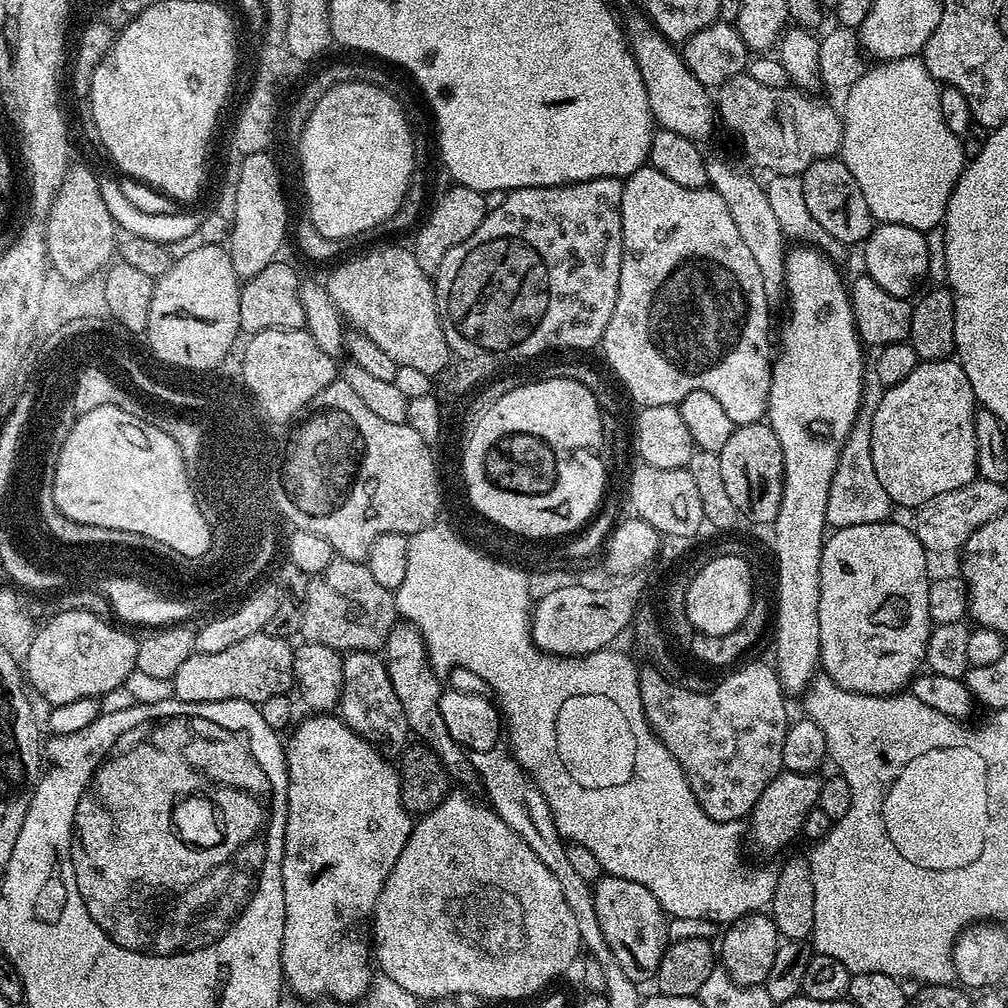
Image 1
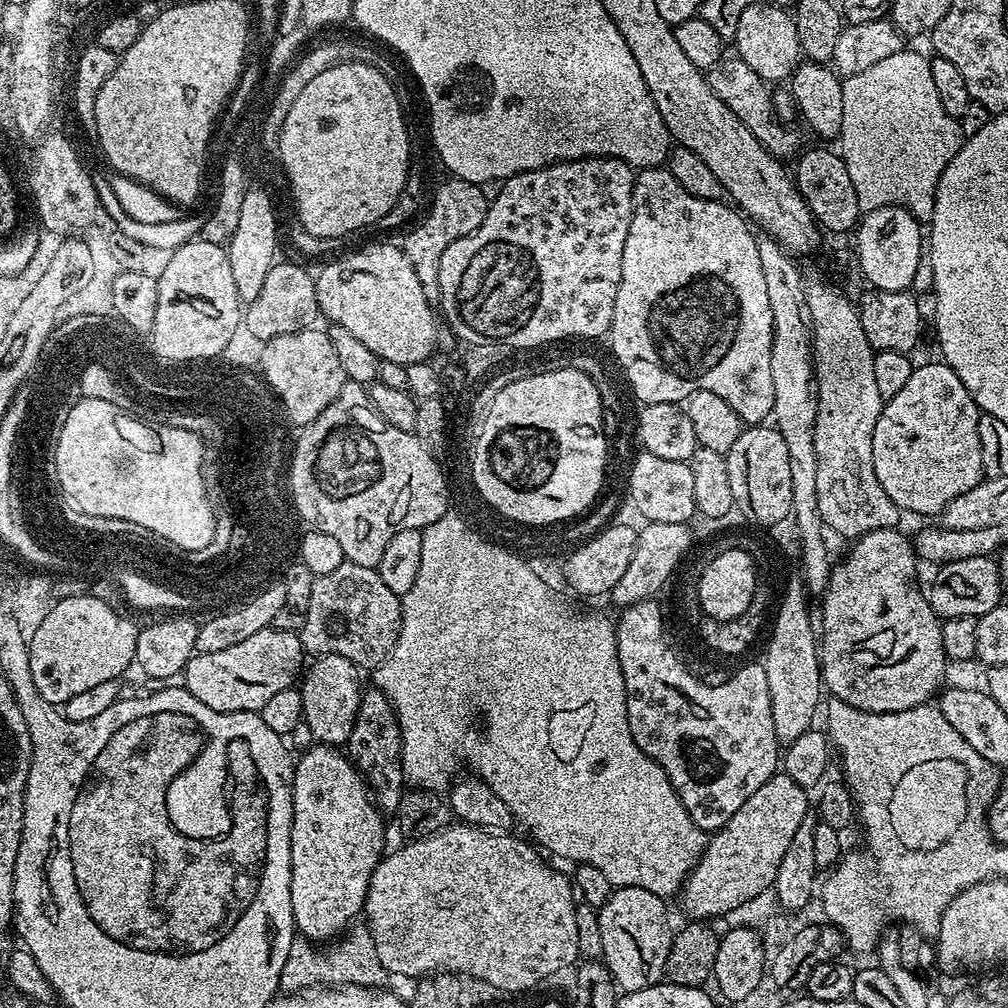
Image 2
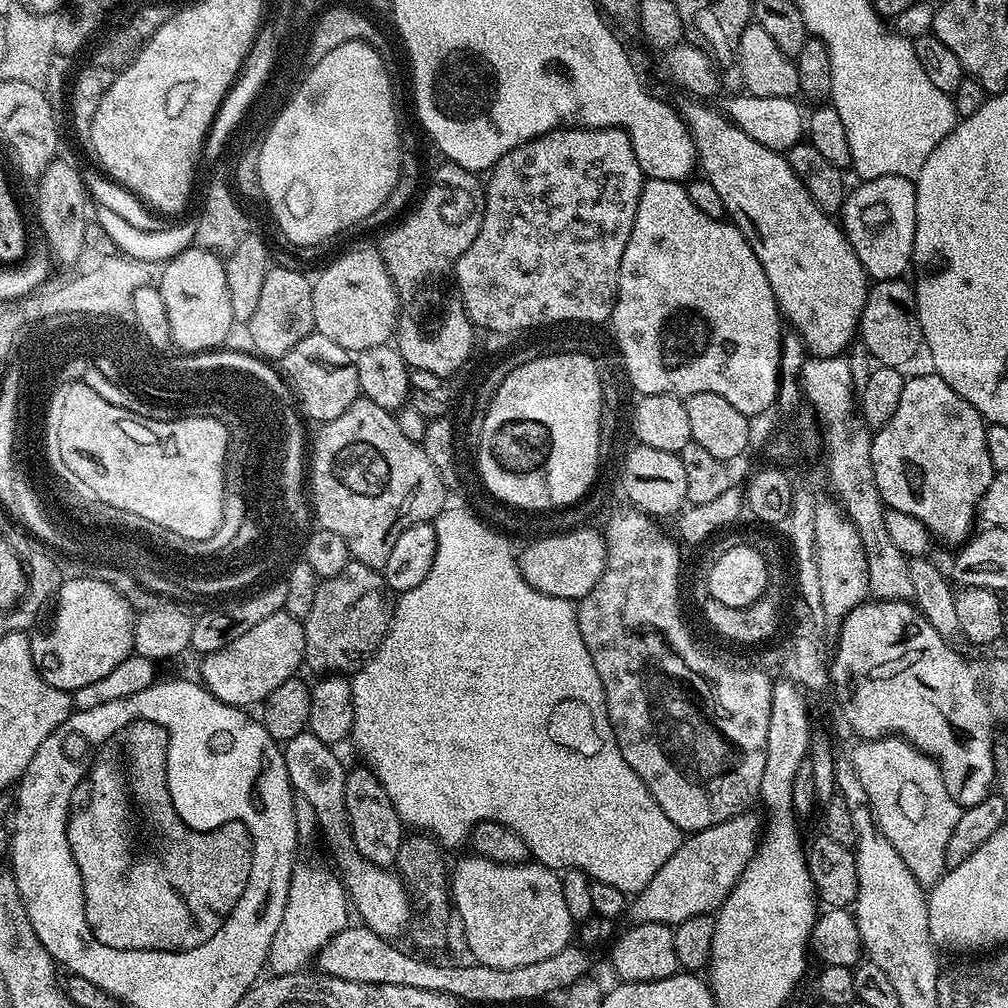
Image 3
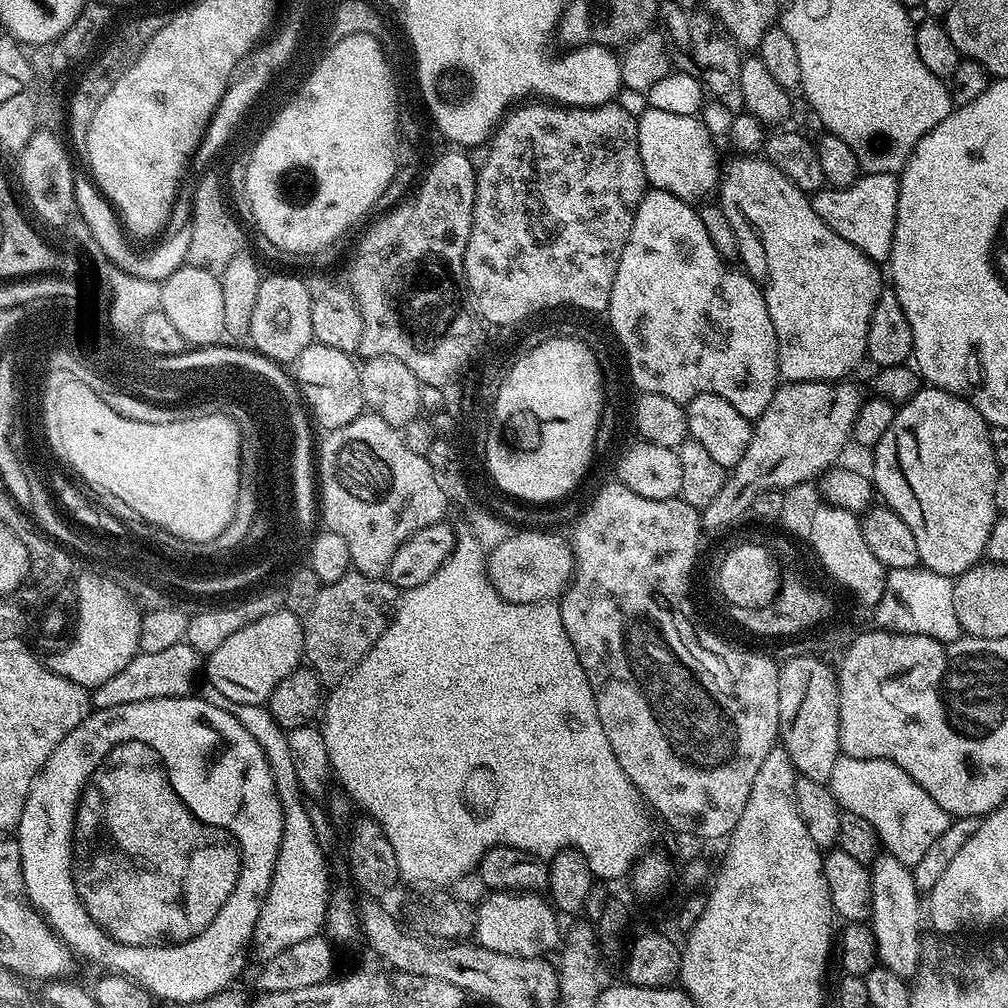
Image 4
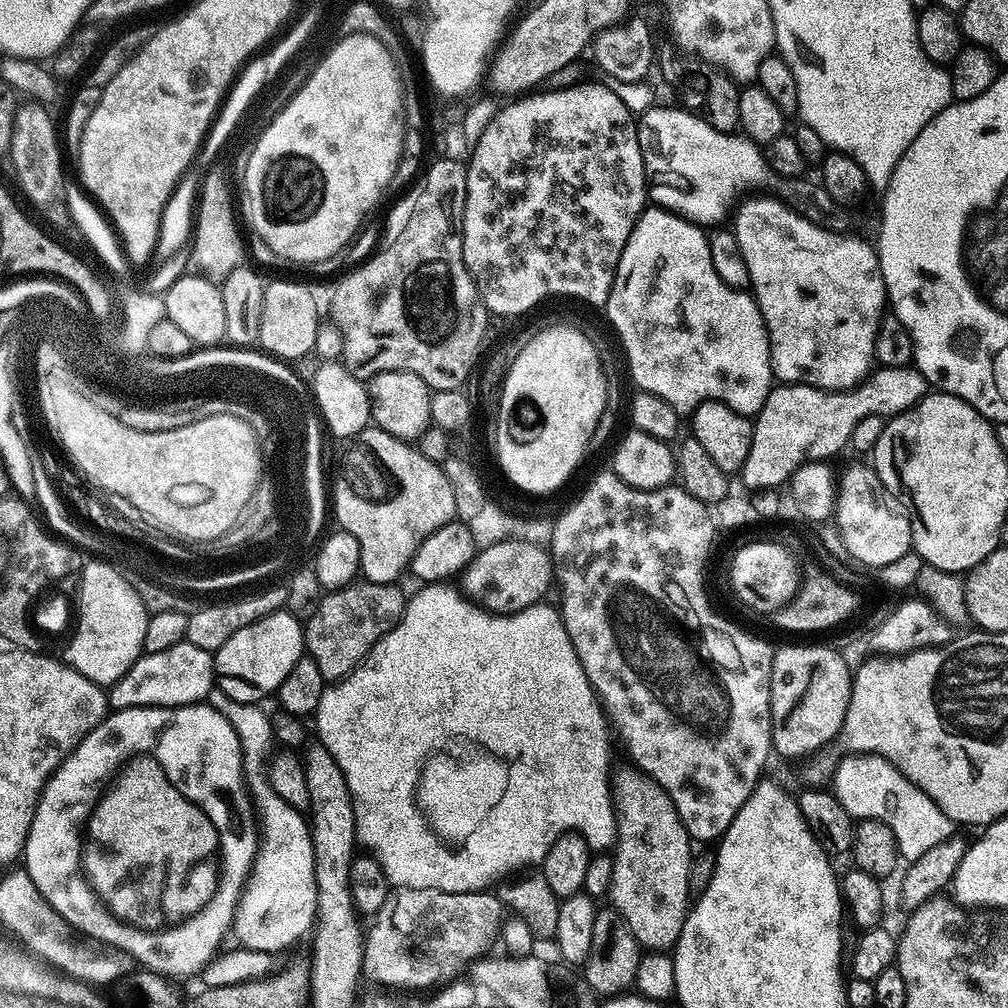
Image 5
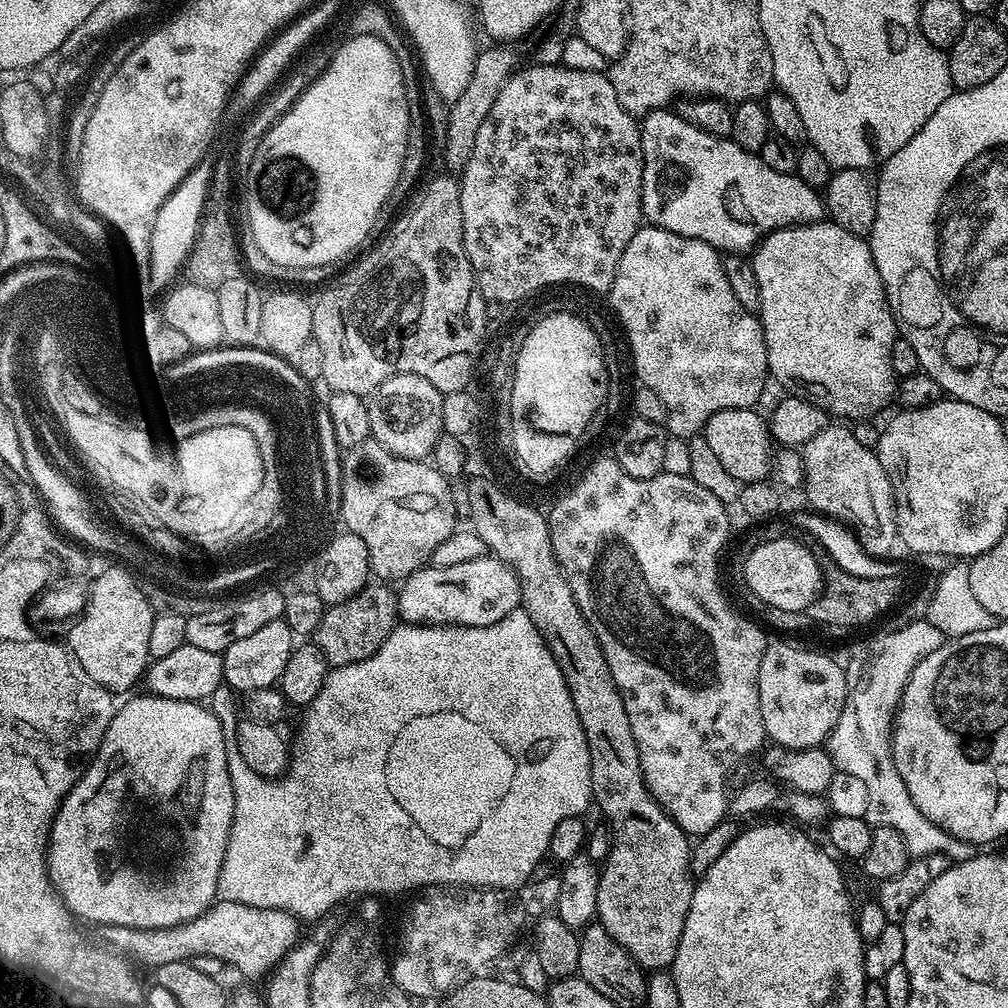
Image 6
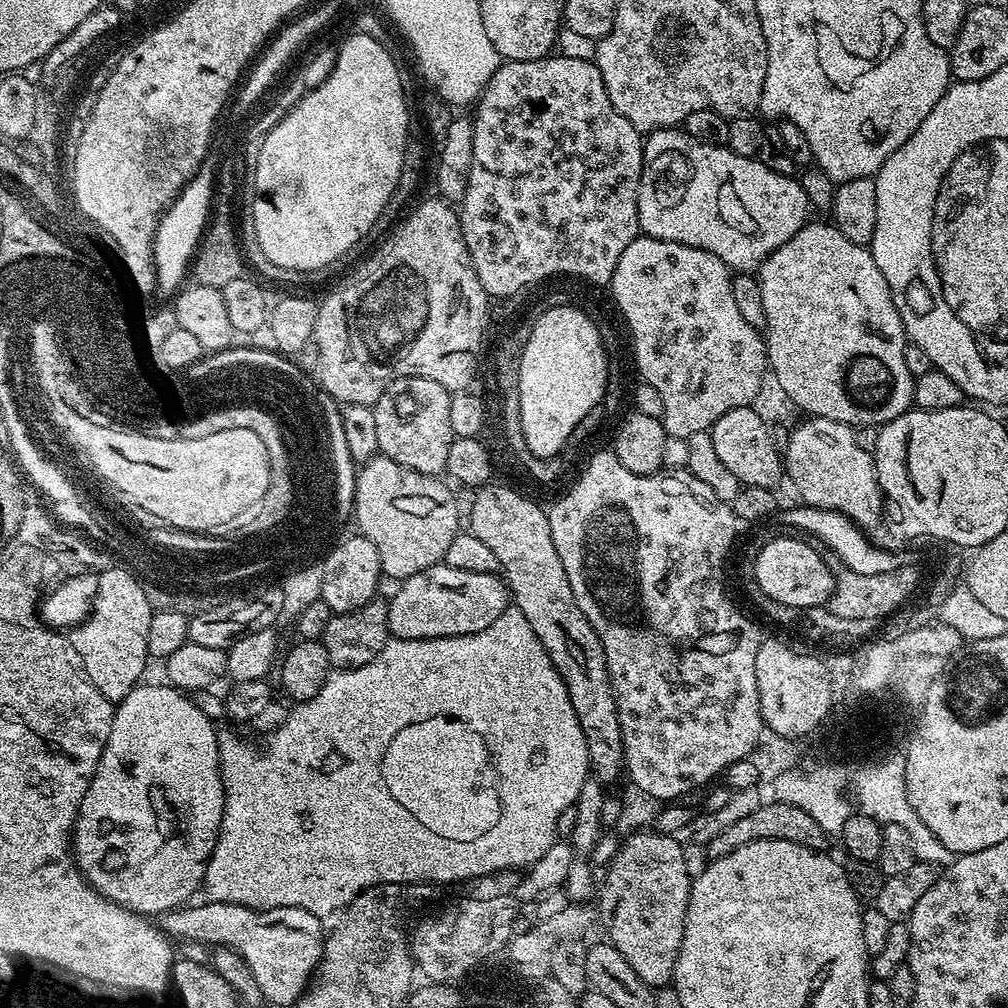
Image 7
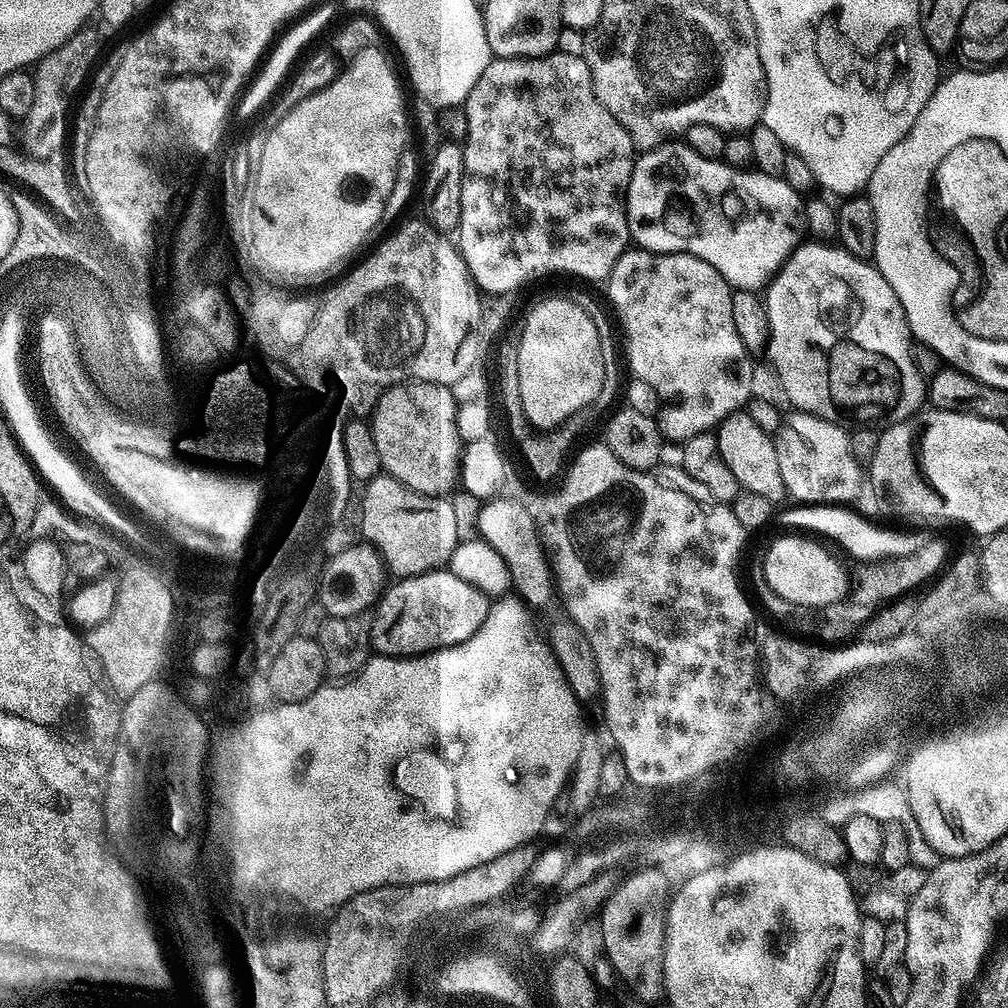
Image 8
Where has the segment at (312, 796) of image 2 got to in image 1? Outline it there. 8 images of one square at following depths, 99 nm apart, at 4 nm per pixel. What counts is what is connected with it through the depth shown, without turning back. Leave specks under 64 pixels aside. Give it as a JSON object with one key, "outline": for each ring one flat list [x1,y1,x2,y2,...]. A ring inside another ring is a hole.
{"outline":[[308,714,308,717,297,723,291,729,292,737,286,740,286,755,288,757,288,817,286,818,286,834,284,835,284,857,282,858,282,890,286,898,286,920,284,921,284,929,282,930,282,962,280,970,283,979,286,981,287,987,291,989,296,996,300,998,309,998,308,996,333,996,336,1000,354,1000,359,1001,361,997,368,992,370,985,374,980,374,974,368,969,368,960,370,964,370,936,366,931,366,925,372,919,372,912,376,908,378,902,378,894,382,894,382,886,386,882,386,878,390,874,390,870,394,870,394,862,398,862,398,854,402,854,402,846,406,846,406,842,412,833,414,817,402,806,402,798,400,797,400,773,397,765,391,759,385,757,376,745,371,744,368,740,363,740,358,734,354,734,354,730,350,730,350,726,346,726,344,721,336,714]]}

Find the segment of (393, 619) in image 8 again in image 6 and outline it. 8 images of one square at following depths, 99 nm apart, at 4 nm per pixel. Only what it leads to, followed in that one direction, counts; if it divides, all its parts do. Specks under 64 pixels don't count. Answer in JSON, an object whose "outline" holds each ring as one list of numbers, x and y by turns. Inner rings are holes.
{"outline":[[491,554,458,566,422,567,399,585,396,597,396,610,405,624,455,624,462,628,485,628,520,607,520,579,508,565]]}

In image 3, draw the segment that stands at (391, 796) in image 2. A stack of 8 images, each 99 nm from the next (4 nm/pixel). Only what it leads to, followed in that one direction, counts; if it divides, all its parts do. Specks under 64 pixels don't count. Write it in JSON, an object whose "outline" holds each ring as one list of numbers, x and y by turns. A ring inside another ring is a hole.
{"outline":[[359,767,354,770,352,768,345,778,345,810,348,813,348,830,353,836,358,854,364,860,373,863,374,866,391,869,396,863,400,842,406,835,406,825,400,819,398,810,394,810,394,806,390,802,390,794,386,794,386,790,382,790,382,782,378,782,378,778,368,767]]}

